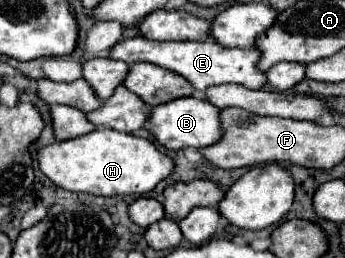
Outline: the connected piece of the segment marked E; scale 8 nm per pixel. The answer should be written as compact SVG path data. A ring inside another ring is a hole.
M129 36L121 42L117 42L109 54L109 58L113 60L123 60L127 64L133 62L151 62L155 66L161 66L165 70L171 70L179 76L183 76L185 80L189 80L193 84L193 88L197 92L205 92L209 86L217 86L217 84L241 84L247 88L263 88L265 86L265 74L261 74L257 70L257 60L259 60L259 52L255 48L249 50L241 50L241 48L223 48L215 42L157 42L157 40L147 40L147 38L139 38L139 36Z

